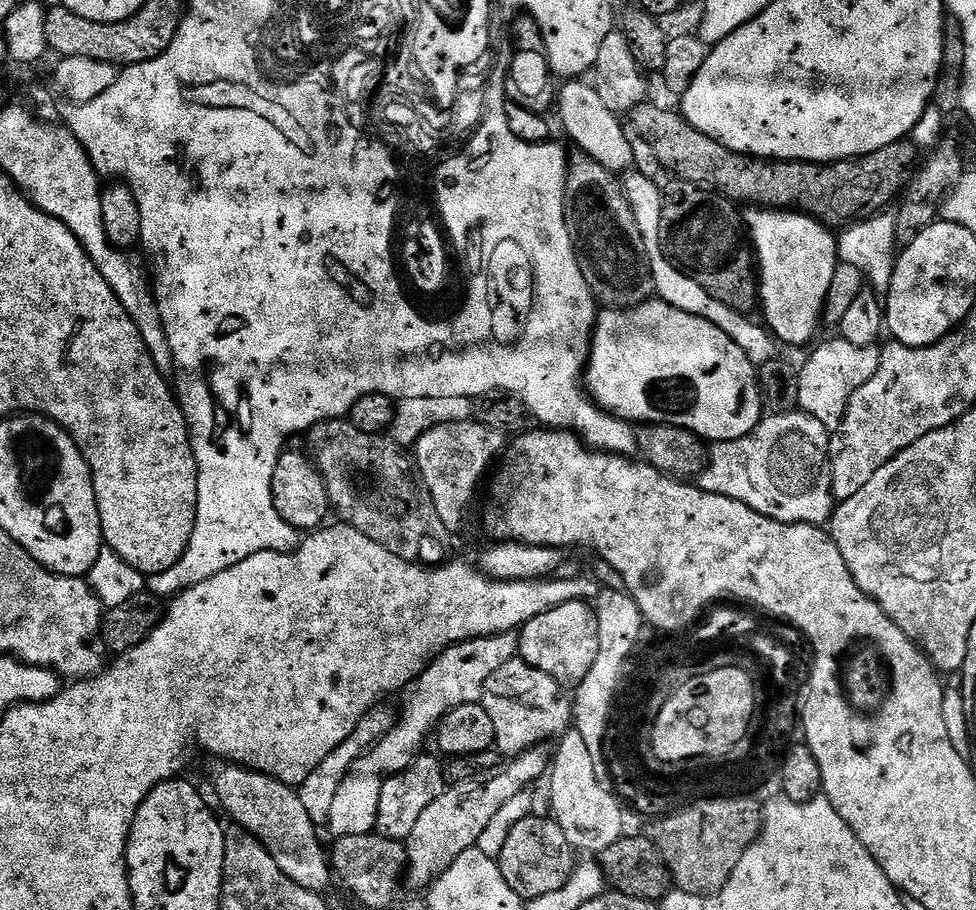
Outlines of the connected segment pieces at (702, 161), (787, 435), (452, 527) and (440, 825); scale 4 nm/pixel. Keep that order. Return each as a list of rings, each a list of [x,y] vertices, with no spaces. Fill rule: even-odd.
[[[655,102],[639,104],[630,113],[630,127],[638,130],[642,138],[646,138],[665,173],[672,172],[668,174],[675,179],[695,184],[697,188],[706,188],[709,192],[723,196],[725,200],[741,200],[742,203],[748,204],[744,206],[803,212],[805,216],[813,216],[815,220],[827,224],[833,230],[843,230],[855,221],[887,209],[888,203],[892,199],[893,203],[901,195],[906,184],[903,143],[891,144],[882,150],[874,150],[874,154],[856,156],[852,160],[835,160],[833,164],[815,164],[805,160],[763,160],[760,156],[747,156],[745,152],[735,152],[722,146],[722,142],[698,131],[679,111],[671,112],[670,109],[671,107],[661,106]]]
[[[802,411],[768,414],[750,434],[737,440],[722,440],[711,445],[708,464],[698,477],[699,487],[710,494],[741,500],[752,511],[783,524],[825,525],[836,508],[832,493],[832,474],[828,469],[829,429]]]
[[[475,418],[436,425],[416,441],[414,468],[418,473],[419,483],[422,488],[424,483],[429,496],[427,499],[438,518],[442,518],[442,526],[446,526],[453,534],[459,533],[459,528],[467,522],[468,515],[472,512],[472,503],[476,500],[476,491],[479,490],[484,475],[486,480],[505,447],[505,433],[490,430],[490,426],[482,426]]]
[[[540,746],[529,748],[527,752],[511,757],[494,772],[466,778],[457,784],[449,783],[444,793],[434,798],[426,810],[422,810],[414,830],[410,830],[406,841],[407,887],[409,884],[410,887],[421,890],[431,888],[432,881],[441,876],[459,856],[476,847],[478,838],[482,838],[482,830],[486,830],[487,824],[494,819],[494,814],[498,814],[498,809],[504,803],[510,802],[514,794],[525,791],[529,787],[527,784],[532,784],[543,776],[545,779],[550,768],[550,756],[544,750]]]

